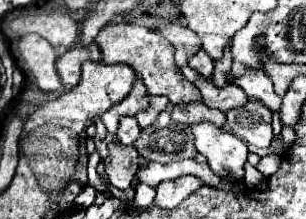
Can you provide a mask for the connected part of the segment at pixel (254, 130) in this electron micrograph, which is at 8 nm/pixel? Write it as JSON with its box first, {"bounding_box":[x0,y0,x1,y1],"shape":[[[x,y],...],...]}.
{"bounding_box":[226,101,272,149],"shape":[[[248,101],[242,107],[226,111],[228,129],[248,145],[266,149],[272,141],[272,111],[260,101]]]}

